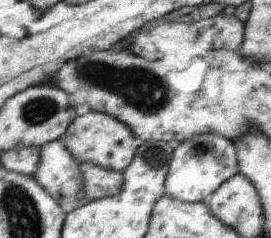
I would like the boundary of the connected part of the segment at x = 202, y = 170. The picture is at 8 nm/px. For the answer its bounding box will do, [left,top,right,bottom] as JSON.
[165,133,239,203]

